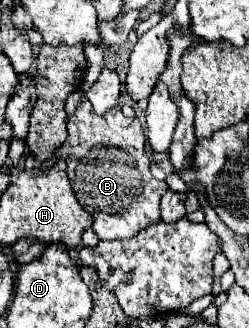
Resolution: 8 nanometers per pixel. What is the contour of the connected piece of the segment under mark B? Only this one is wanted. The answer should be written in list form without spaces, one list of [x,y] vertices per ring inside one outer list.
[[[84,98],[74,116],[68,118],[68,140],[60,148],[60,156],[68,164],[68,180],[78,202],[94,218],[92,230],[100,240],[128,240],[142,228],[160,222],[160,198],[168,186],[166,182],[158,182],[150,174],[150,156],[140,120],[126,118],[118,106],[108,110],[106,116],[98,116],[92,112],[92,106]]]

